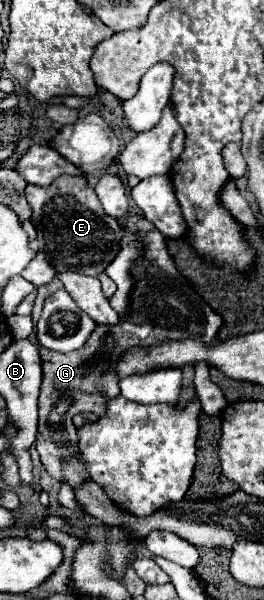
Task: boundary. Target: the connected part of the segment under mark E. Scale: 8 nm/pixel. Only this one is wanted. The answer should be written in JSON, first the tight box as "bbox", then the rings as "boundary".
{"bbox":[26,175,122,277],"boundary":[[[64,175],[52,187],[26,185],[26,201],[32,207],[32,223],[36,227],[36,245],[46,261],[58,271],[74,269],[90,277],[98,277],[112,263],[120,249],[122,229],[118,221],[104,213],[96,191],[82,175]]]}

